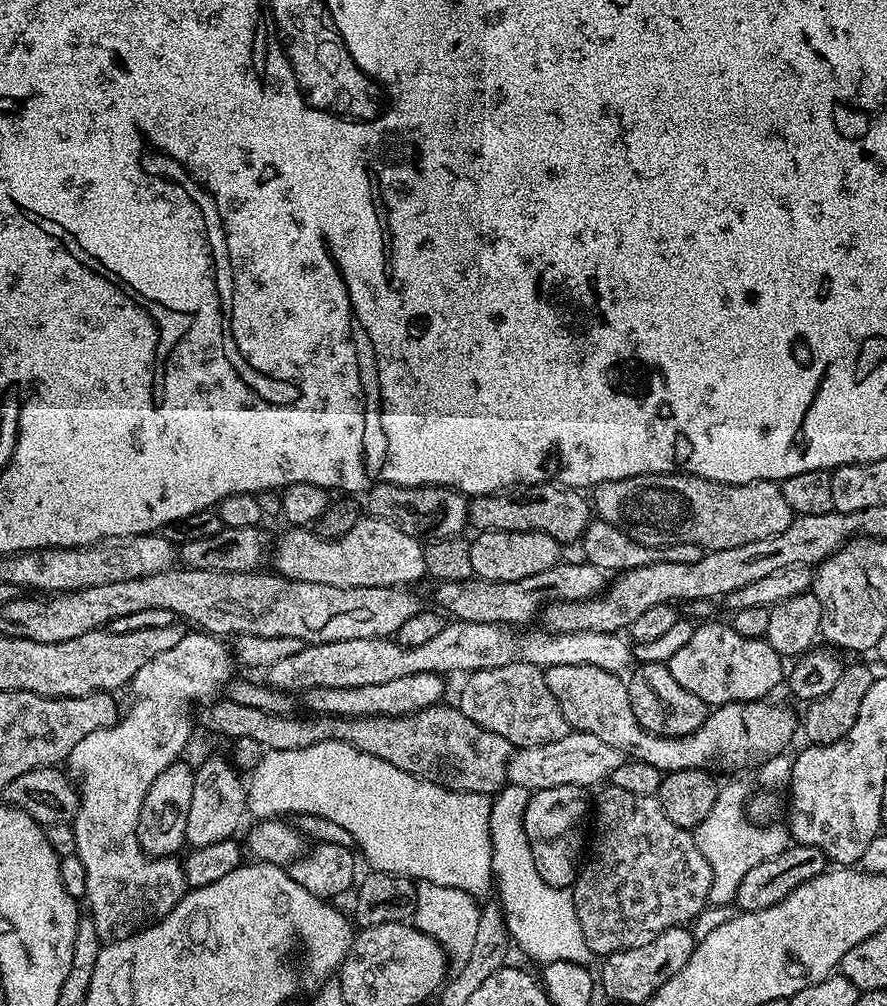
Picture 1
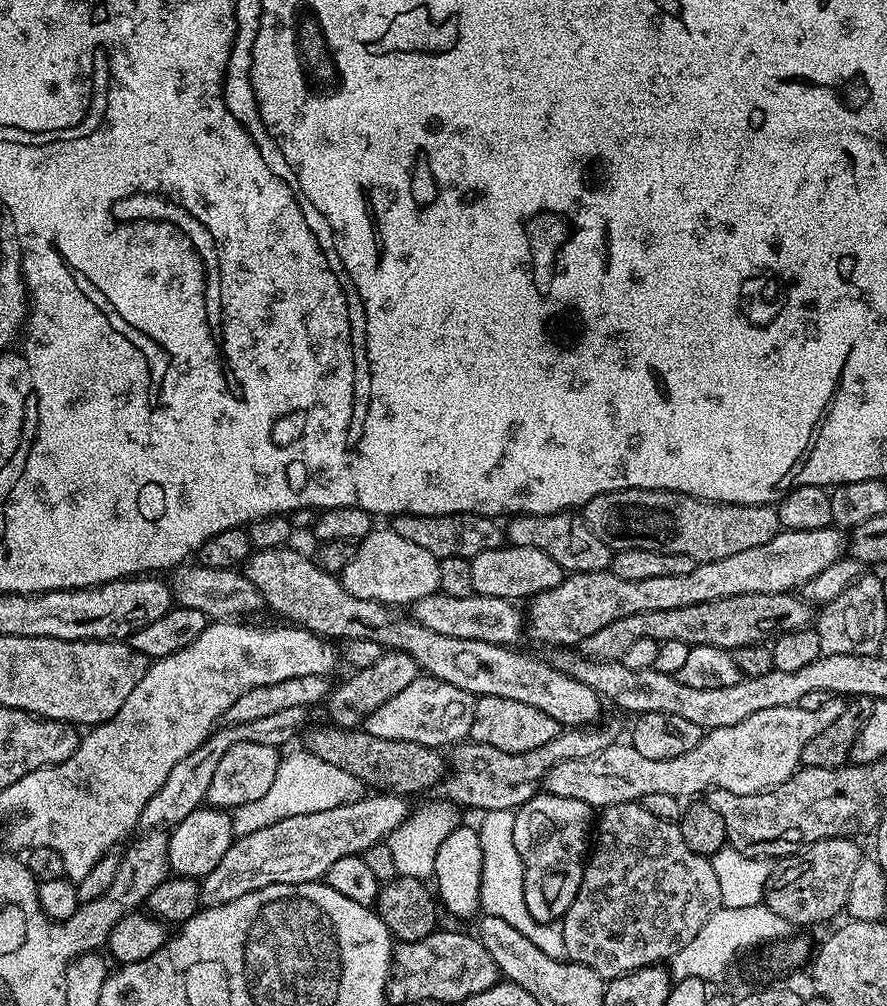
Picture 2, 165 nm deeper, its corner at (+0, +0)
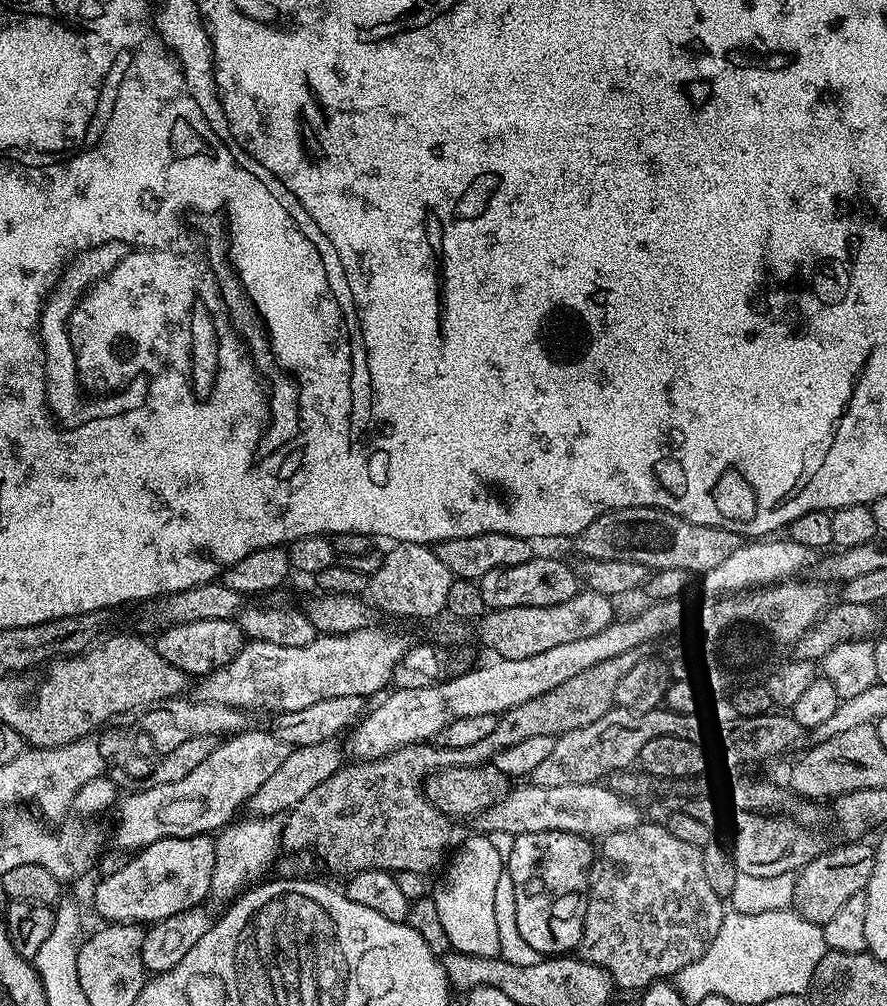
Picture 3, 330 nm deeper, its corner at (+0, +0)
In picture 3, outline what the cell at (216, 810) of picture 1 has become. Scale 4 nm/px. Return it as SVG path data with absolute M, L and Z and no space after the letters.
M211 835L187 836L186 838L162 838L150 846L139 849L136 856L125 859L122 870L103 877L92 896L92 904L101 916L101 921L113 924L135 924L151 926L157 920L165 920L176 914L182 914L191 908L201 907L204 899L209 899L212 891L212 875L214 874L214 858L216 857L216 841Z

